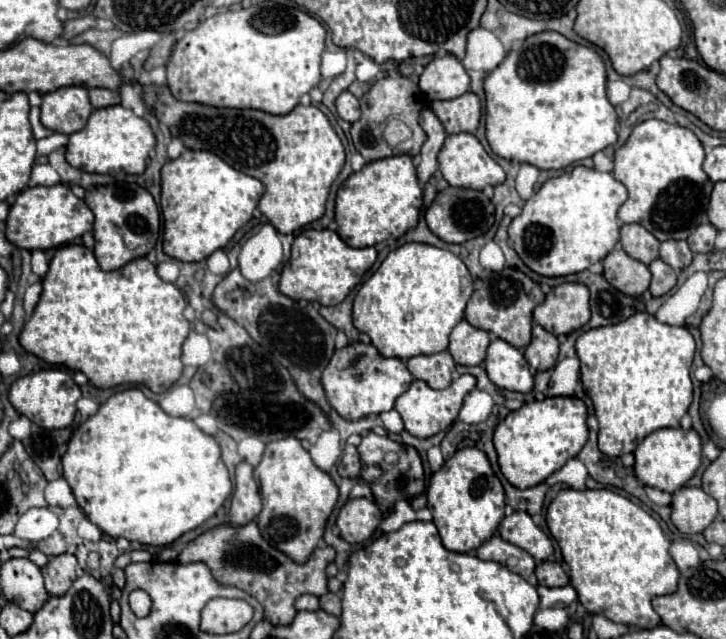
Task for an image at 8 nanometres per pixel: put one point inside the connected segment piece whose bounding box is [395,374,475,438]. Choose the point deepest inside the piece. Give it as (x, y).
(425, 411)

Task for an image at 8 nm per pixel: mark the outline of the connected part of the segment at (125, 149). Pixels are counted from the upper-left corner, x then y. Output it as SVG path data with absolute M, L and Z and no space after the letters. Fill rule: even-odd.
M117 104L91 112L85 128L69 136L65 158L73 168L79 168L83 172L111 174L111 176L117 172L143 174L153 146L155 146L155 136L147 120L135 116L133 110Z

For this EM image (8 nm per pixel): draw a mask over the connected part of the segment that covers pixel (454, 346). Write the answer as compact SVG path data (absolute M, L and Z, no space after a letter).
M461 320L449 336L449 354L455 364L477 366L485 360L485 350L489 346L489 332L471 326L467 320Z

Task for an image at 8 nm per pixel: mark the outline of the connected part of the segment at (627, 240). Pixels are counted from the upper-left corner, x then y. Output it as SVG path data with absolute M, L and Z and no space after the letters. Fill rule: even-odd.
M623 224L619 242L629 256L643 264L649 264L659 256L659 240L639 224Z

